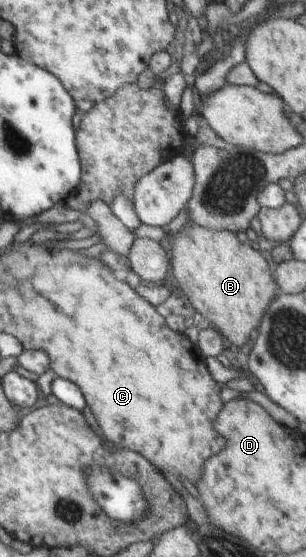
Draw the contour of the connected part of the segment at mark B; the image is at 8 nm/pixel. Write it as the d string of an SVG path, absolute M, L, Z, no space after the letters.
M184 226L178 234L170 236L172 248L172 272L191 306L210 325L220 330L224 340L240 348L250 340L251 332L259 328L268 305L278 295L279 286L270 274L270 264L260 245L242 244L234 232L208 230L202 226Z

